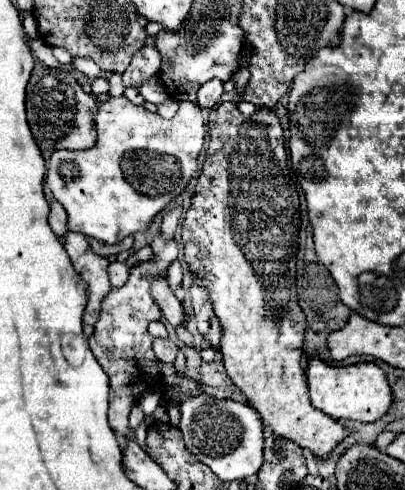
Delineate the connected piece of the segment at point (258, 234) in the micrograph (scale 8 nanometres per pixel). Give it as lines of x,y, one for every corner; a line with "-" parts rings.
218,105
210,111
208,131
214,149
208,149
206,153
192,205
182,223
184,259
190,273
196,275
198,283
210,293
210,303
222,325
220,353
224,357
226,373
234,385
246,395
248,403
276,435
298,443
316,457
328,459
332,449
352,431
312,407
306,377
300,367
306,331
306,315
302,313
296,295
300,195
296,173
288,167
280,121
270,109
258,109
256,115
244,117
236,113
236,105

